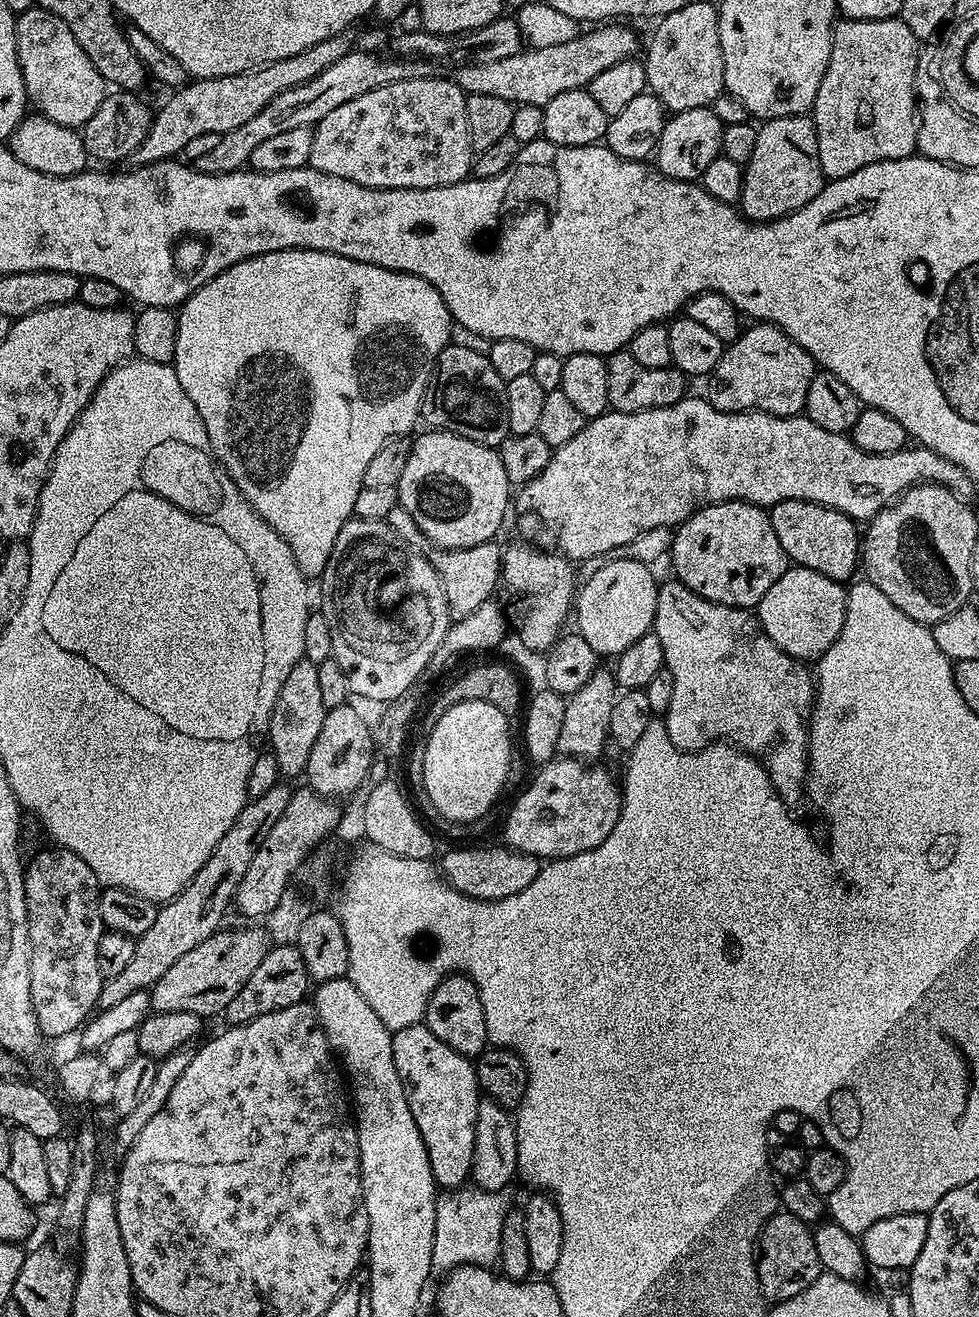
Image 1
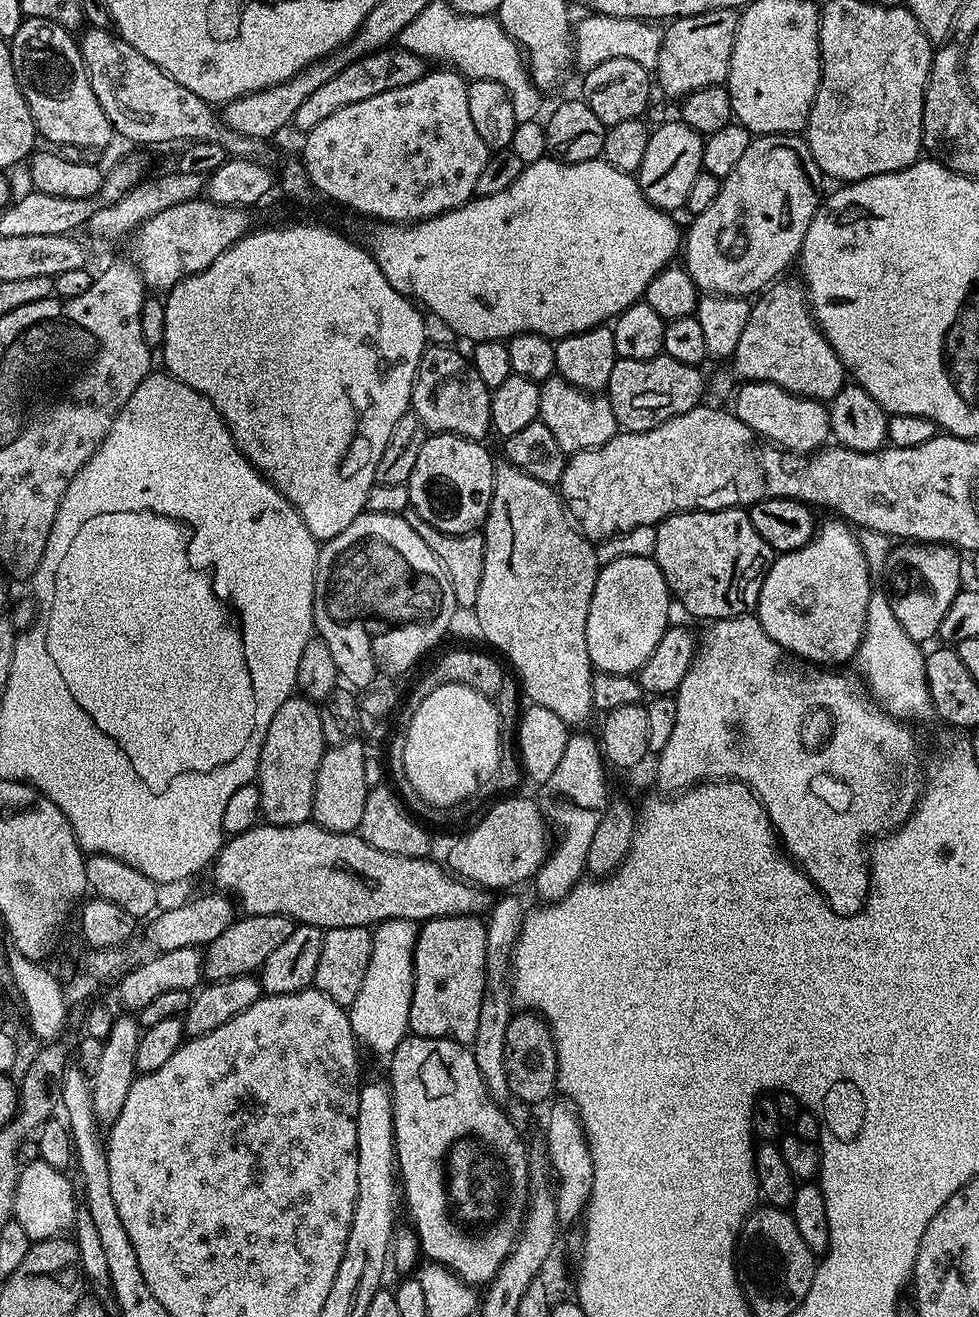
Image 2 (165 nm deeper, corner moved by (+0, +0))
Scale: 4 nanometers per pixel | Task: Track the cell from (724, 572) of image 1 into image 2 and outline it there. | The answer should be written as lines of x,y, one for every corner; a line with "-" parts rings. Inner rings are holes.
716,508
713,512
702,512
703,510
695,510
692,512
680,512
676,516
668,516
656,525
656,533
658,534
658,542
654,542
654,559
656,565
662,570
664,581
668,583
668,591
676,600
689,612
692,616
697,616
703,622
711,622
714,620
725,620
731,616
747,616
753,611
758,602
758,594
762,590
762,582
766,578
766,574
770,570
774,559
772,547
764,541
762,534
758,534
758,530
754,530
754,522
750,522
747,511
740,508

